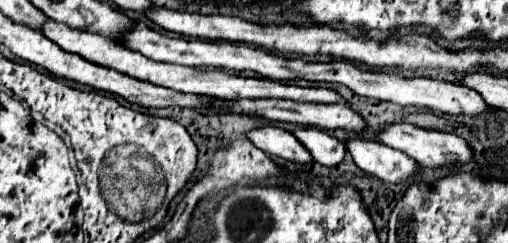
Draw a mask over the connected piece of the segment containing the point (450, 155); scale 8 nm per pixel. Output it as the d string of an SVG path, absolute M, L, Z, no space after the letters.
M391 123L391 125L383 125L377 133L375 133L377 141L403 151L405 155L409 155L411 159L415 159L419 165L423 167L449 167L455 161L457 163L465 163L473 157L469 145L451 133L441 133L441 131L429 131L429 129L421 129L409 123Z

